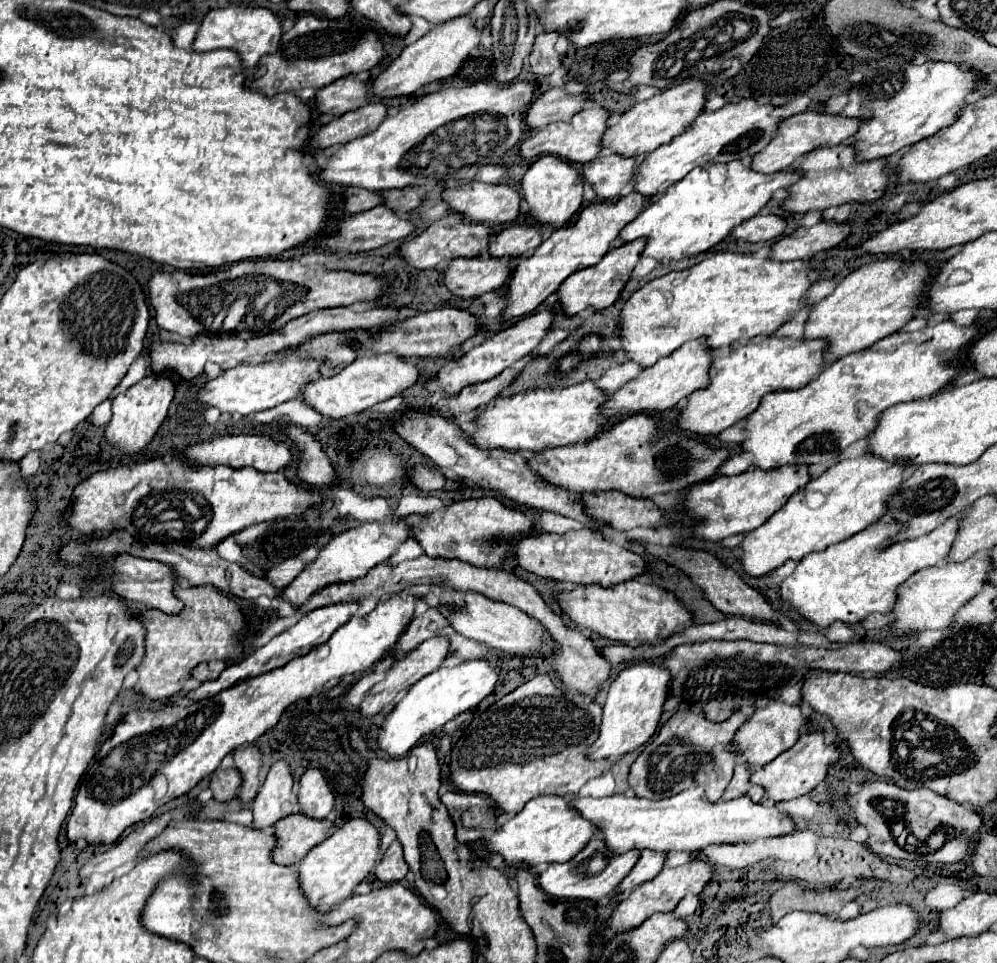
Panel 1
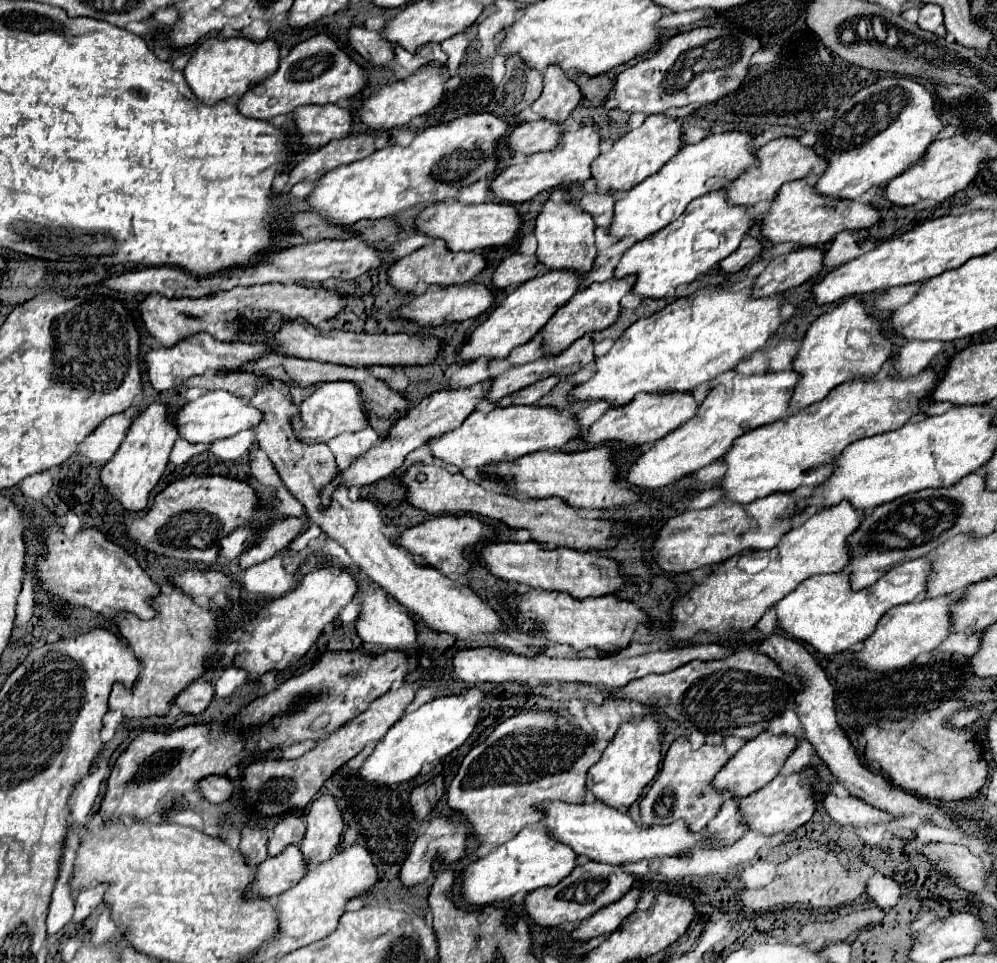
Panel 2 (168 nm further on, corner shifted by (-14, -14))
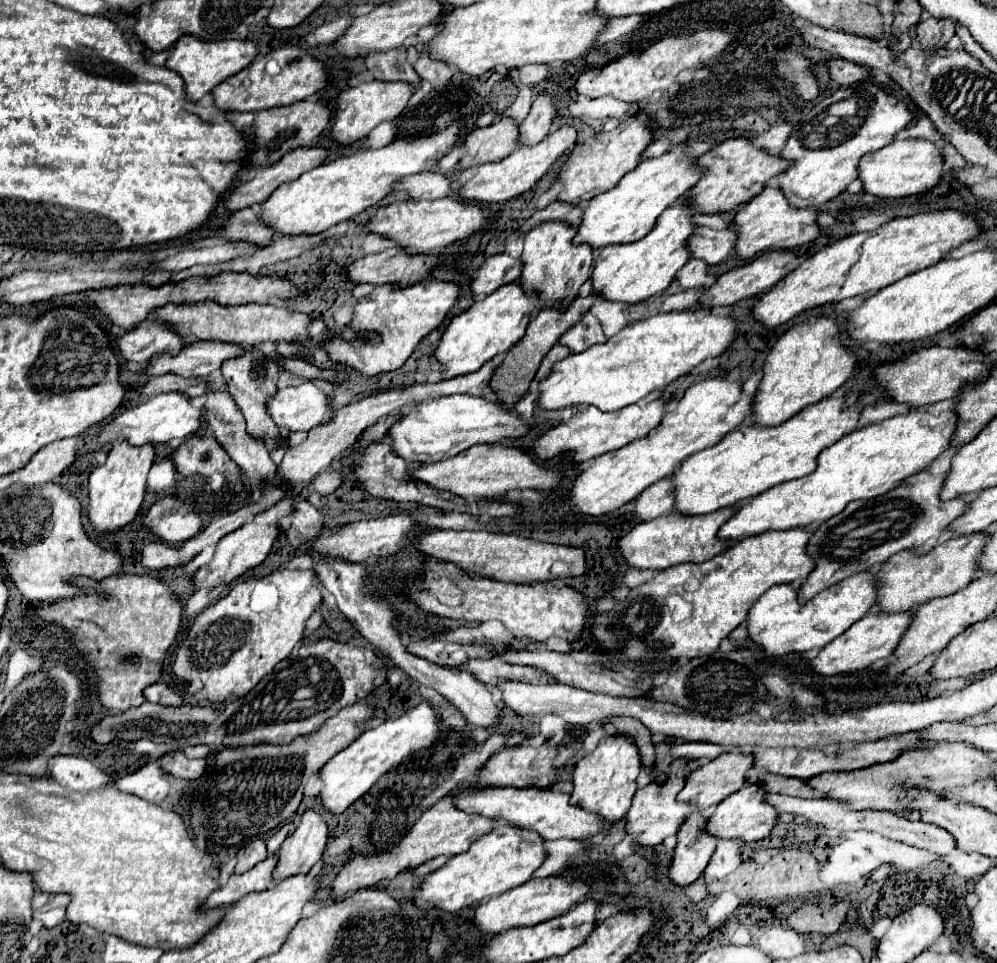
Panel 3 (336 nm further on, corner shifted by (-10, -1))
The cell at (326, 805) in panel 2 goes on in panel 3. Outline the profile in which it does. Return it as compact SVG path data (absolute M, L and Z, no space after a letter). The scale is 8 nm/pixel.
M314 809L304 811L296 831L282 843L278 851L278 865L274 869L274 879L284 879L286 875L298 875L310 871L320 859L328 841L328 825L322 815Z

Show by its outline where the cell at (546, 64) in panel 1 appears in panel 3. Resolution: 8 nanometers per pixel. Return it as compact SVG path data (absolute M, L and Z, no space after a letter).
M542 91L534 99L528 117L520 123L520 143L534 145L542 141L548 135L554 117L556 117L556 97L548 91Z

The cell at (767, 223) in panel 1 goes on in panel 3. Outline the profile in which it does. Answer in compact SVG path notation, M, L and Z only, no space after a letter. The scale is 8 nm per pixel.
M698 227L690 237L692 257L704 259L710 265L722 263L734 251L736 239L738 239L738 233L734 233L734 229L730 227L722 231L714 231L710 227Z

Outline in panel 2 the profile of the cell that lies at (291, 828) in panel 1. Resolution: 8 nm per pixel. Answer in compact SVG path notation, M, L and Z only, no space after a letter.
M288 846L282 856L274 856L274 858L266 858L258 868L256 868L256 876L250 882L250 886L246 888L244 896L250 898L272 898L272 896L280 896L282 892L286 892L288 888L292 888L294 884L298 884L298 880L304 876L306 872L306 864L302 860L302 852L298 846Z

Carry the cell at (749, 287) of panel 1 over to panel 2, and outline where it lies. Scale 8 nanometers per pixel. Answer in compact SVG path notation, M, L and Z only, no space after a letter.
M704 288L694 298L682 298L672 304L668 304L664 310L652 314L650 318L642 318L634 322L610 348L608 354L600 356L594 364L594 376L582 384L578 384L570 396L568 402L588 402L588 400L604 400L612 408L626 406L634 400L638 392L648 394L668 394L668 392L690 392L702 382L708 382L716 378L718 374L736 368L736 364L760 350L770 334L782 324L780 318L780 296L770 298L758 298L754 300L750 296L750 288L742 288L738 292L726 292L722 288Z

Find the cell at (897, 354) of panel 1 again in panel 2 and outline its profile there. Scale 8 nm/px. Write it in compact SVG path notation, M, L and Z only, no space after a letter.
M924 370L908 380L888 376L884 382L846 382L806 410L760 426L734 440L730 450L722 456L726 474L718 488L726 500L750 504L776 492L794 492L802 484L818 486L832 474L832 462L848 444L904 426L908 418L918 412L920 402L930 396L934 386L936 374L932 370Z

